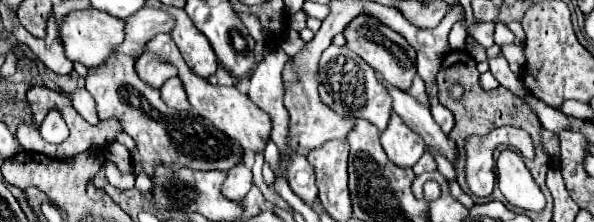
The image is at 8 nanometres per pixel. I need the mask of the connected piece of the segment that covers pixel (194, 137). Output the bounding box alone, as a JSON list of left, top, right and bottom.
[86,57,242,175]

